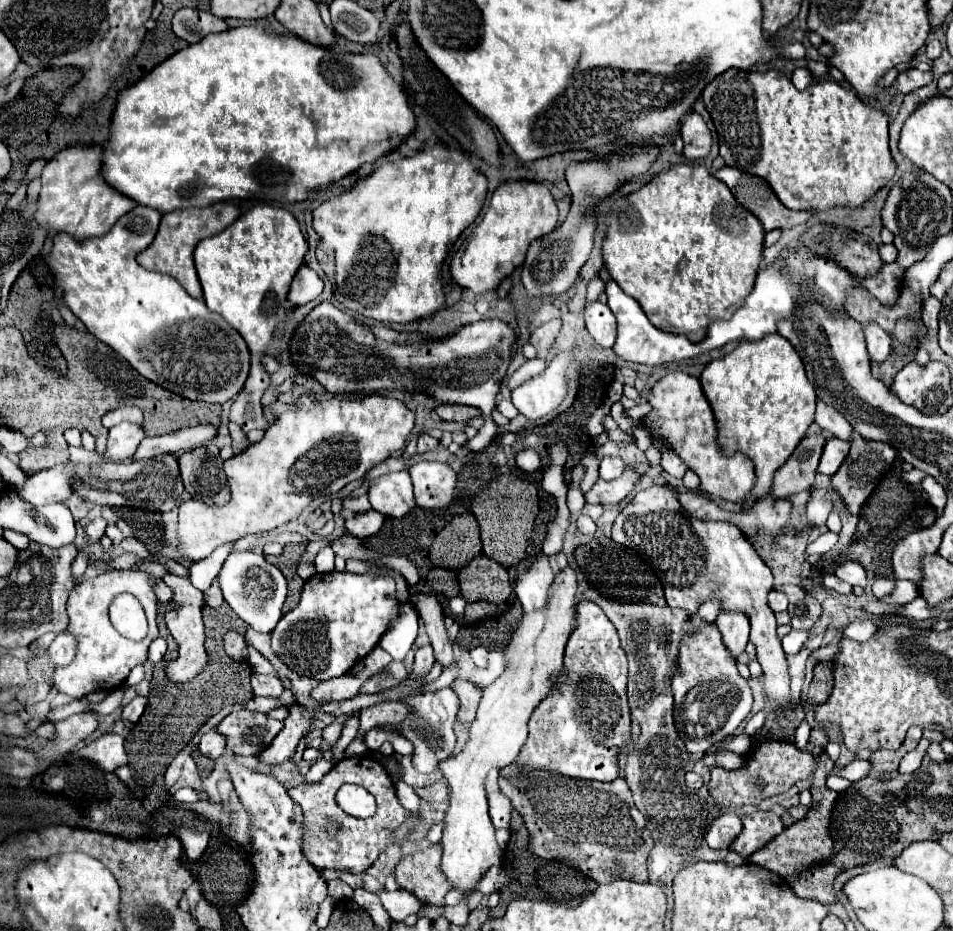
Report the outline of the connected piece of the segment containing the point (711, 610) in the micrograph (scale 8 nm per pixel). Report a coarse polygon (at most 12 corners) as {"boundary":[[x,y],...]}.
{"boundary":[[707,601],[699,607],[697,615],[715,623],[719,611],[719,601]]}

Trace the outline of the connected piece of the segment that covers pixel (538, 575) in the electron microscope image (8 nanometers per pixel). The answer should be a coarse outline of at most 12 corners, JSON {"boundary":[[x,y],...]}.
{"boundary":[[541,551],[515,579],[523,611],[547,605],[553,583],[549,557]]}

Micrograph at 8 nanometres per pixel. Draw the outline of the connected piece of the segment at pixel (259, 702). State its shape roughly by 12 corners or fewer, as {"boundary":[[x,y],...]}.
{"boundary":[[253,697],[243,703],[245,709],[267,713],[281,707],[272,697]]}

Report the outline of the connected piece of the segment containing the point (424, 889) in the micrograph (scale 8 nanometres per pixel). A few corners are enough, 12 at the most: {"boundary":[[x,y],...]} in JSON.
{"boundary":[[441,845],[397,863],[399,887],[423,905],[441,907],[451,889],[441,871]]}

